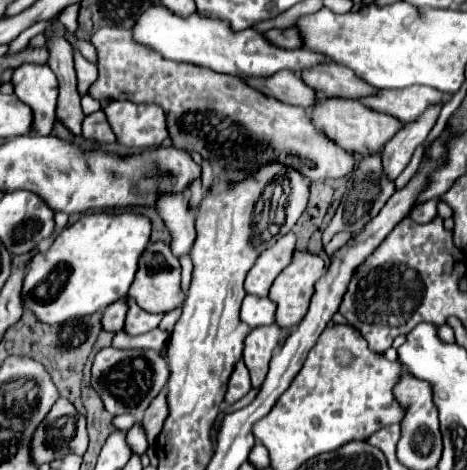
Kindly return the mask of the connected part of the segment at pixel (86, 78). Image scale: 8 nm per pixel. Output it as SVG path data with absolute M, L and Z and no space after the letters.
M79 50L73 52L73 58L75 58L75 72L77 72L77 88L81 94L87 94L89 86L97 80L97 66L87 62Z

